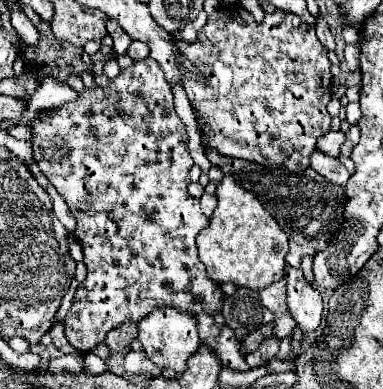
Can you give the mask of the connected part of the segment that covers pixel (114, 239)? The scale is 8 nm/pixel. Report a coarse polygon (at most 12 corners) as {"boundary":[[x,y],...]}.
{"boundary":[[161,67],[31,125],[87,277],[89,353],[159,307],[217,315]]}

